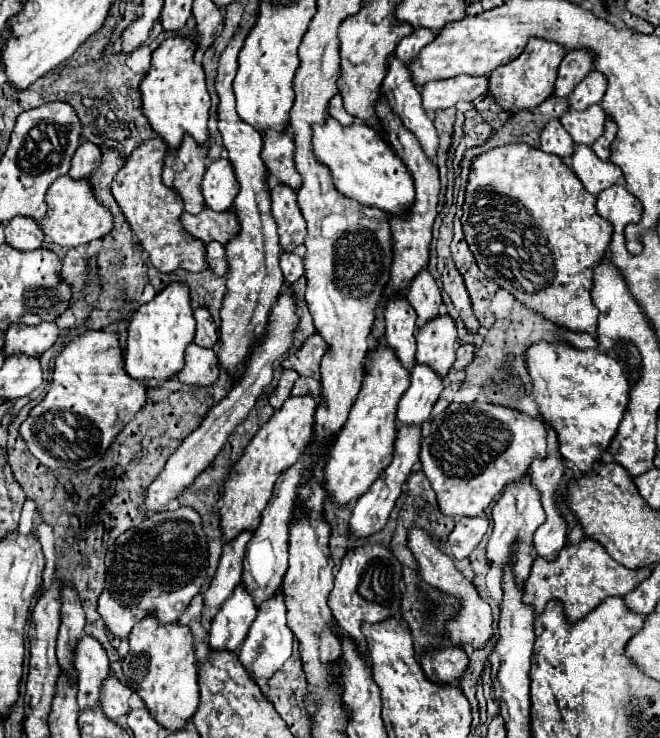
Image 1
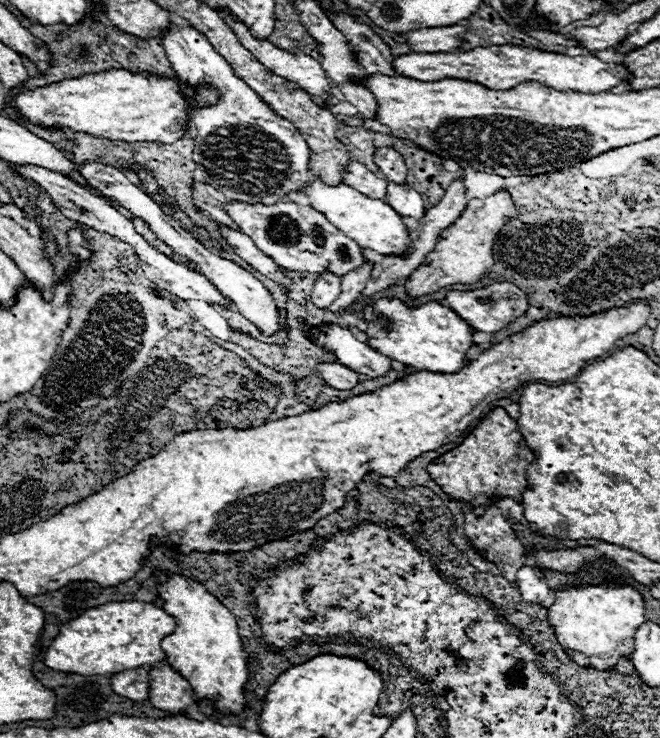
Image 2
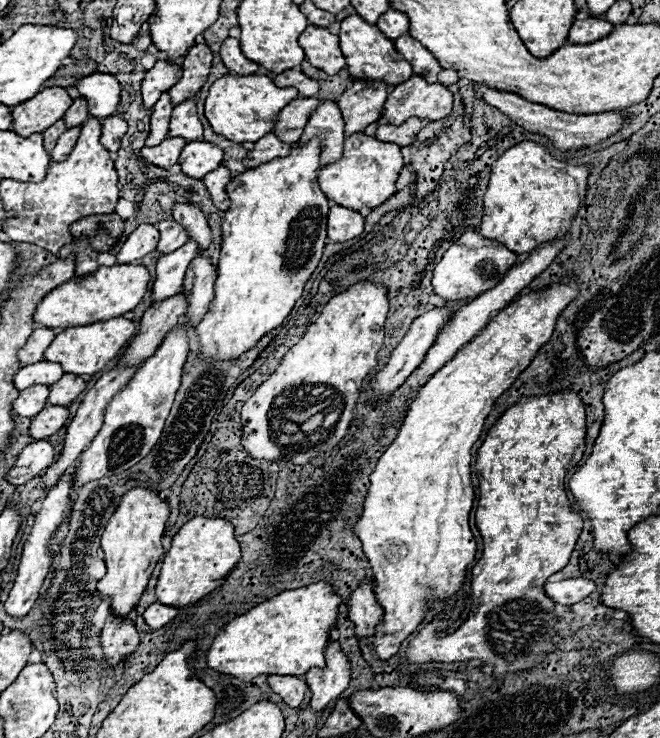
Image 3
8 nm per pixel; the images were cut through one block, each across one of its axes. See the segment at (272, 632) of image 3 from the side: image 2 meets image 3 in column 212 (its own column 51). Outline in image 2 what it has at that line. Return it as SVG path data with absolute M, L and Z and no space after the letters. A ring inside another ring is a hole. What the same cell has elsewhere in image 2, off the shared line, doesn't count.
M140 600L108 602L102 606L90 608L88 612L82 612L80 616L76 616L76 620L70 620L68 624L64 624L60 632L56 634L56 638L52 640L52 644L44 650L44 664L58 672L80 672L82 676L96 676L96 674L112 676L114 674L110 680L112 680L112 690L116 694L130 700L146 700L148 698L148 670L146 668L166 658L160 642L164 636L172 634L174 628L176 628L176 620L170 614L166 614L162 608L156 608L154 604L140 602Z

